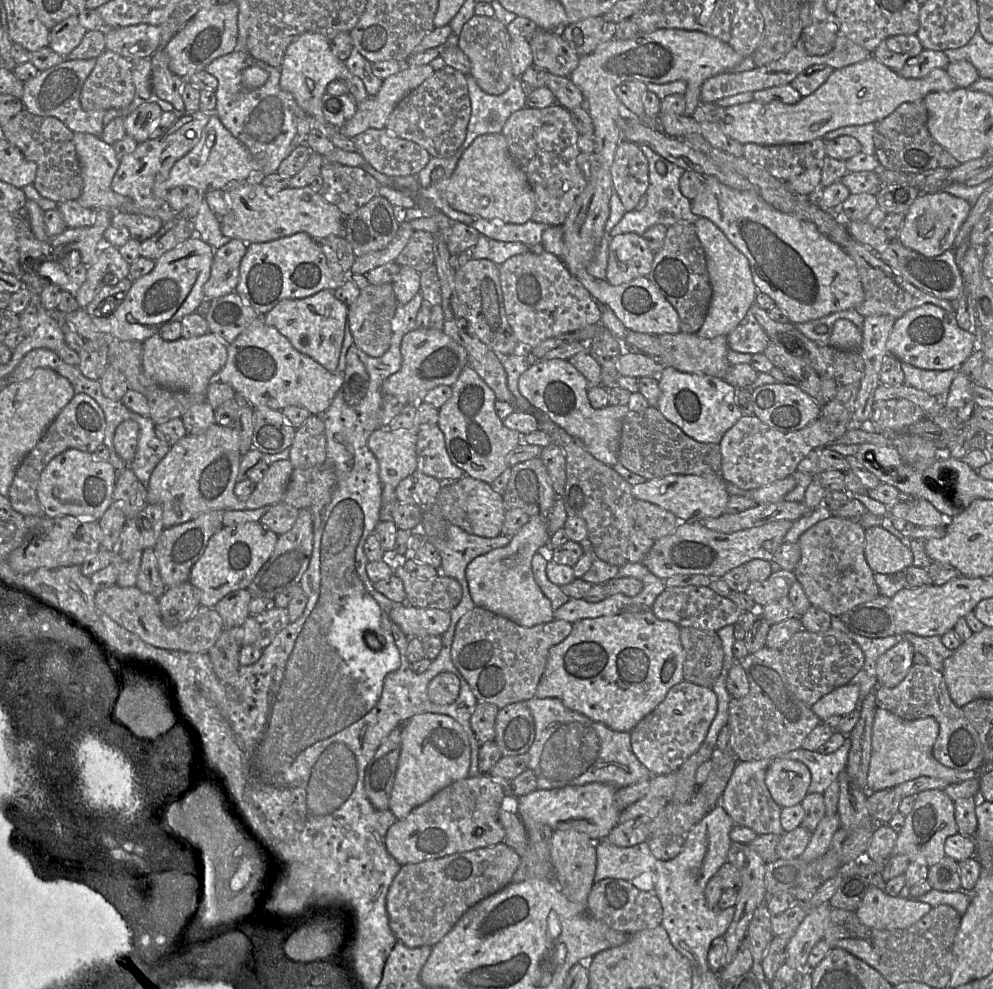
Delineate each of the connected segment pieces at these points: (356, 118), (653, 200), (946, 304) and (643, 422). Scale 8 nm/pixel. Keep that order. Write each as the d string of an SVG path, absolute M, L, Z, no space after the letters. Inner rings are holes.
M429 65L406 66L382 81L379 92L357 104L355 115L339 128L348 138L367 129L383 129L398 103L429 78L434 69Z
M648 145L639 146L649 162L649 186L646 192L647 205L641 210L626 211L623 218L611 230L611 236L614 237L616 235L629 232L643 236L647 229L657 224L662 224L666 227L669 227L679 221L687 221L695 224L700 216L695 215L692 212L692 202L681 193L679 185L680 178L685 172L685 169L660 156ZM659 161L665 163L667 167L667 173L665 175L659 174L656 170L656 163Z
M850 234L847 246L843 249L855 261L859 272L864 300L855 310L863 317L889 315L898 319L909 310L927 303L938 306L947 312L955 313L955 302L940 299L921 291L882 261L875 252L854 240Z
M657 407L629 411L622 424L619 463L646 480L672 474L722 476L719 444L701 443L687 436L677 425L668 421Z

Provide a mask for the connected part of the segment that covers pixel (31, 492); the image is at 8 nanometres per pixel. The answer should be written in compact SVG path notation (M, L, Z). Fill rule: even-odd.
M75 394L17 468L8 494L12 508L26 517L44 516L37 499L37 483L43 469L55 456L68 449L93 453L104 441L105 427L105 415L98 403L87 394Z

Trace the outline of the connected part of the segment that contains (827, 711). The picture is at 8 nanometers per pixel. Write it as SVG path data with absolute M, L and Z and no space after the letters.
M849 682L821 697L811 709L821 720L835 714L846 715L856 709L859 694L859 686Z

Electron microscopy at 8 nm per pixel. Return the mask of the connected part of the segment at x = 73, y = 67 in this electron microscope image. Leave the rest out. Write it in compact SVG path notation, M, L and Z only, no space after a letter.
M96 58L64 59L58 65L39 71L36 77L24 82L23 106L29 112L43 116L55 117L64 123L74 133L89 133L101 137L104 129L103 117L105 110L86 111L80 104L80 94L83 84L96 63Z

